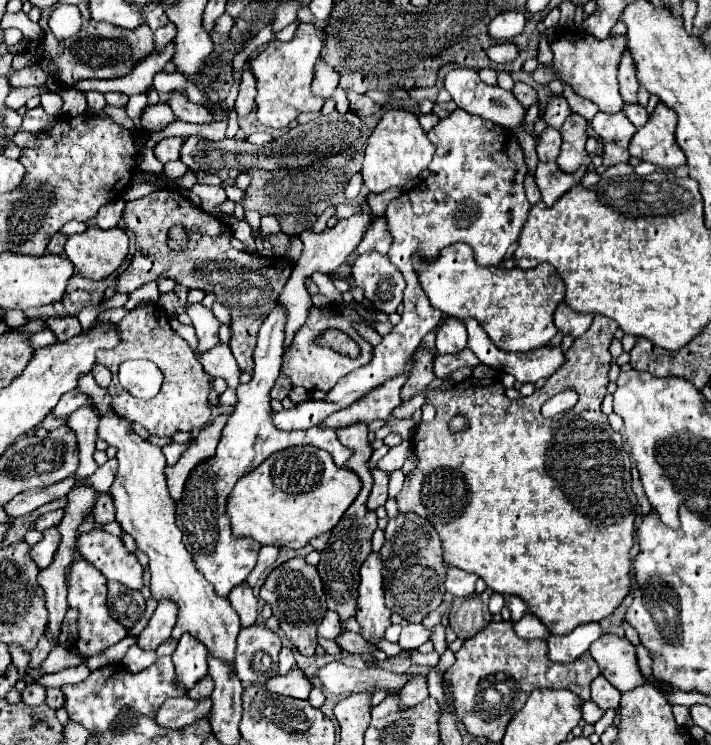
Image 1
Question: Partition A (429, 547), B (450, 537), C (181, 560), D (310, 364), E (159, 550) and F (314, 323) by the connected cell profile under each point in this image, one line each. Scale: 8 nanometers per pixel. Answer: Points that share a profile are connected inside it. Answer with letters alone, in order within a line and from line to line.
A
B
C E
D F

